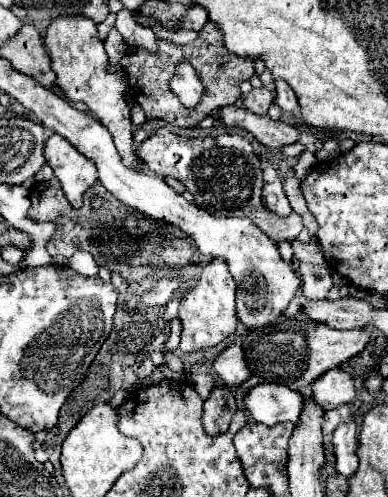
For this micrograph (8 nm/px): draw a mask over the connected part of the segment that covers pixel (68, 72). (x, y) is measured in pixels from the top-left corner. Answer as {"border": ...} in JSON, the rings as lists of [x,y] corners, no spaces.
{"border":[[[57,18],[47,28],[45,48],[51,56],[51,68],[57,74],[55,84],[63,90],[65,98],[87,104],[87,108],[97,116],[97,120],[111,132],[119,156],[127,168],[133,168],[137,172],[149,172],[147,166],[141,164],[141,158],[131,148],[133,124],[129,104],[123,98],[123,90],[127,90],[127,78],[123,72],[109,74],[105,70],[107,54],[103,42],[97,38],[97,26],[87,18]]]}

